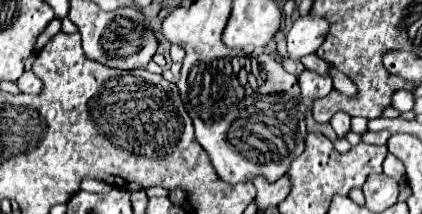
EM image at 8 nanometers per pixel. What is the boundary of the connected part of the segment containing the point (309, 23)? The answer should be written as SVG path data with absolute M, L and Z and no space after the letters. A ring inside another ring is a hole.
M318 16L298 18L288 32L288 54L292 60L300 60L306 54L316 52L328 32L328 22Z

